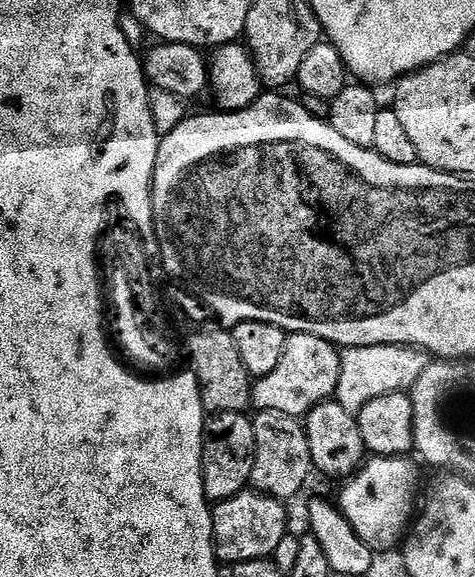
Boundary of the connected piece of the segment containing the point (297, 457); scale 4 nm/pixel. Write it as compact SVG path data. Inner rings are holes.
M257 411L252 420L255 429L255 465L249 478L252 490L273 499L290 501L304 489L309 474L315 471L304 422L298 416L274 411Z

